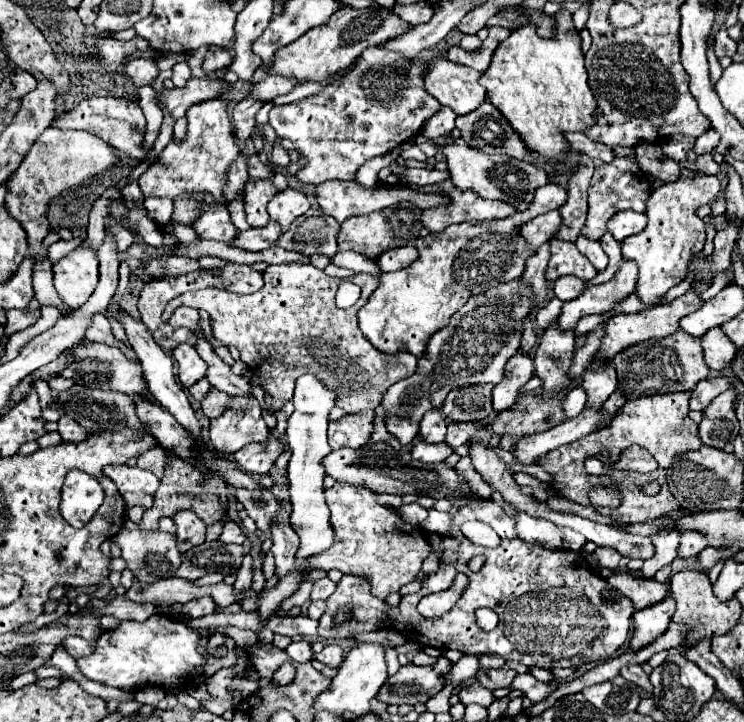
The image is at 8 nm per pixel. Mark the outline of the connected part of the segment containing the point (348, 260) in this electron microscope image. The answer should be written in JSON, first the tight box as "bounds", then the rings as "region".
{"bounds":[332,250,378,274],"region":[[[352,250],[336,252],[332,256],[332,264],[342,266],[342,268],[348,268],[352,272],[370,272],[370,274],[374,274],[378,270],[376,264],[372,264],[370,260],[366,260],[366,256],[358,254],[358,252],[352,252]]]}

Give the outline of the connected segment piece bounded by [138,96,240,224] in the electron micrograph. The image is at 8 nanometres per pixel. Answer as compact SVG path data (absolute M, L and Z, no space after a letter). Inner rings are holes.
M216 96L216 100L206 100L202 104L194 104L186 110L188 118L188 134L184 142L168 144L158 162L154 162L142 176L140 176L140 190L142 194L150 196L168 196L174 202L172 220L190 224L196 220L198 214L204 210L194 196L210 194L216 198L218 204L226 206L226 198L222 196L222 188L226 186L226 172L234 158L240 156L238 146L234 144L234 132L228 118L228 100ZM188 194L190 198L184 198Z

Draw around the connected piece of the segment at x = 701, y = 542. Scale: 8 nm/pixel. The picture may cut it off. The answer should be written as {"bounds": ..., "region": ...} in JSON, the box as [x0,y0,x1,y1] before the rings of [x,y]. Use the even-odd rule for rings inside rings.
{"bounds":[678,532,706,556],"region":[[[684,532],[680,538],[680,548],[678,548],[678,556],[696,556],[706,548],[706,536],[702,536],[702,532]]]}

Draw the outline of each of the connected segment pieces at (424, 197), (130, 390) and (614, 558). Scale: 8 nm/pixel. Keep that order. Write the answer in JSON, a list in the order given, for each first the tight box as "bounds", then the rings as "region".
[{"bounds":[316,180,448,224],"region":[[[330,180],[330,182],[322,182],[316,188],[316,200],[320,204],[320,210],[326,216],[332,216],[338,224],[342,224],[346,218],[350,216],[360,216],[360,214],[370,214],[374,210],[382,210],[386,206],[396,206],[400,202],[412,202],[414,206],[426,210],[426,208],[434,208],[438,204],[448,204],[448,198],[442,194],[420,194],[414,192],[406,186],[380,186],[380,188],[362,188],[356,182],[342,182],[342,180]]]},{"bounds":[62,340,150,398],"region":[[[82,340],[72,348],[72,354],[74,354],[74,360],[70,360],[70,366],[62,370],[64,378],[74,380],[76,384],[86,384],[90,388],[114,390],[122,394],[142,394],[150,398],[150,394],[146,392],[146,380],[144,380],[140,364],[130,362],[116,346]]]},{"bounds":[596,548,622,570],"region":[[[596,548],[596,554],[600,558],[600,566],[610,568],[610,570],[614,570],[618,566],[618,562],[622,560],[622,554],[614,552],[612,548]]]}]

